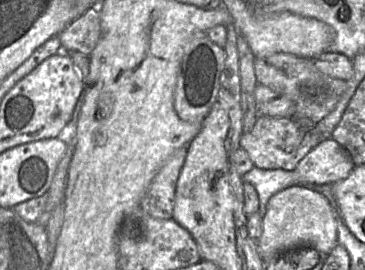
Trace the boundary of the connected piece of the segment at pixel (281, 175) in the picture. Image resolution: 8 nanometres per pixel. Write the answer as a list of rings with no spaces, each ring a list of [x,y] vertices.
[[[255,166],[243,174],[241,178],[243,182],[248,182],[255,188],[259,201],[258,211],[262,217],[266,213],[270,197],[289,186],[302,184],[300,176],[294,171],[260,169]]]

